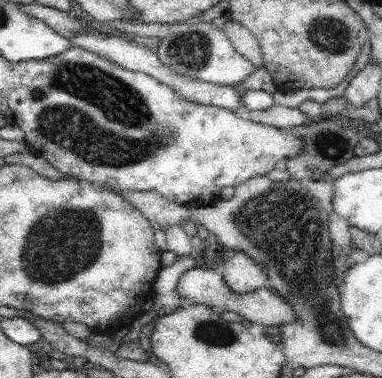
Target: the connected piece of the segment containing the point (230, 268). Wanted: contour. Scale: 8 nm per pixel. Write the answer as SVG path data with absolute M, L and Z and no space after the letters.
M236 252L219 268L227 289L233 293L252 293L267 287L267 275L263 266L257 265L244 252Z

